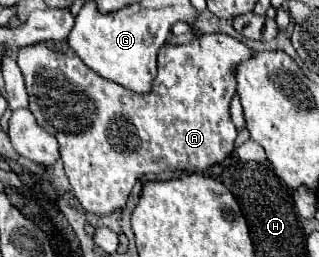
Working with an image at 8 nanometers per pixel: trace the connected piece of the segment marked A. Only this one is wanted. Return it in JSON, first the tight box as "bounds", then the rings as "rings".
{"bounds":[18,33,254,215],"rings":[[[222,33],[200,35],[184,45],[162,45],[158,51],[158,75],[154,87],[144,95],[102,79],[98,73],[88,71],[78,57],[56,53],[46,43],[22,47],[18,51],[18,67],[30,95],[32,115],[38,125],[60,143],[64,171],[74,195],[86,211],[106,215],[126,205],[140,175],[176,169],[206,169],[224,161],[234,151],[236,125],[230,119],[230,99],[236,93],[234,75],[238,65],[252,55],[254,51],[248,45]]]}

